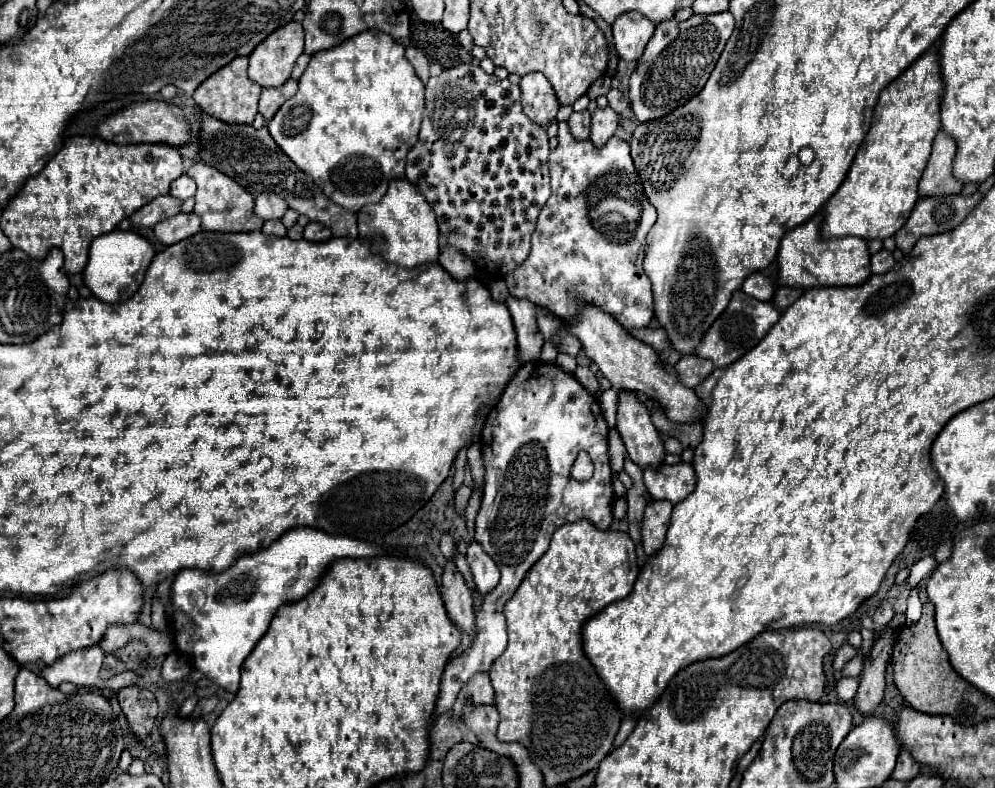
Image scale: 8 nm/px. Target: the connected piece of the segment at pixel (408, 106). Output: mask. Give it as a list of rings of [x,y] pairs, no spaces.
[[[363,31],[341,45],[311,57],[309,67],[299,79],[299,93],[281,105],[267,129],[287,157],[313,177],[331,201],[357,213],[363,205],[379,201],[383,193],[387,193],[391,179],[405,175],[405,157],[417,141],[423,119],[423,89],[425,85],[405,59],[401,43],[383,31]]]

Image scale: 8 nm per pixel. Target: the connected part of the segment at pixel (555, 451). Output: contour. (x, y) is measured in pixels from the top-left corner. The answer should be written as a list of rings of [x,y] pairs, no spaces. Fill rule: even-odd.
[[[543,361],[523,365],[505,387],[495,409],[487,415],[479,441],[485,465],[485,487],[475,523],[475,541],[501,569],[501,581],[491,595],[485,597],[477,613],[477,635],[473,643],[445,667],[437,715],[453,707],[459,689],[469,677],[489,671],[493,661],[505,651],[505,603],[515,595],[527,571],[549,549],[555,529],[577,519],[587,519],[601,531],[609,529],[615,495],[611,487],[613,471],[607,453],[607,431],[599,401],[591,397],[571,373],[565,373],[557,365],[543,365]],[[579,451],[587,451],[595,465],[595,473],[589,481],[575,481],[571,477],[571,467]],[[553,477],[569,479],[557,505],[553,505],[551,497]]]

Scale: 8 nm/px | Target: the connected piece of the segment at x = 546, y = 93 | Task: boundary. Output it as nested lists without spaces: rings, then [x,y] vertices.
[[[527,73],[521,77],[519,87],[521,87],[521,105],[525,115],[537,125],[551,123],[559,111],[559,101],[545,75]]]

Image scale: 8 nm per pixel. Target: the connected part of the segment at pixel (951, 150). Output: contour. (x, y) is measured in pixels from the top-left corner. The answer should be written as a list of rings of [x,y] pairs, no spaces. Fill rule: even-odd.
[[[939,131],[933,143],[931,159],[923,171],[921,183],[919,183],[919,195],[951,195],[961,193],[963,183],[953,177],[953,159],[957,153],[957,145],[953,137],[949,137],[945,131]]]

